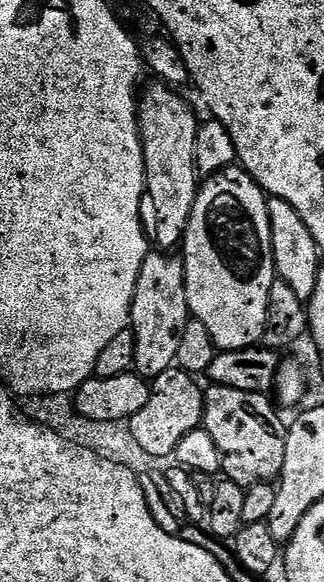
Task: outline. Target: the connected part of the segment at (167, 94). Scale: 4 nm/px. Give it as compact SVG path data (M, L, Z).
M153 83L146 90L141 90L138 99L138 130L144 147L144 159L146 160L146 197L148 205L154 208L154 233L152 229L152 241L159 250L174 251L181 246L186 228L192 215L192 207L198 198L200 178L198 168L194 162L196 151L196 131L200 124L200 117L190 110L190 105L181 97L181 92L175 91L165 83Z

